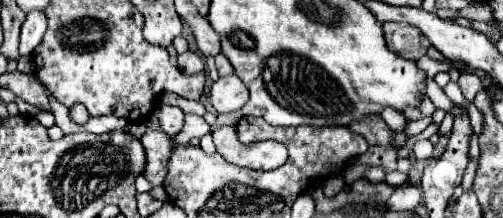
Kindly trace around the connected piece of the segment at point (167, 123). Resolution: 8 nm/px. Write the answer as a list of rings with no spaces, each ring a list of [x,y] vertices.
[[[159,104],[155,108],[155,116],[161,122],[161,130],[167,132],[169,136],[177,134],[183,128],[183,110],[177,106],[169,106],[169,104]]]

